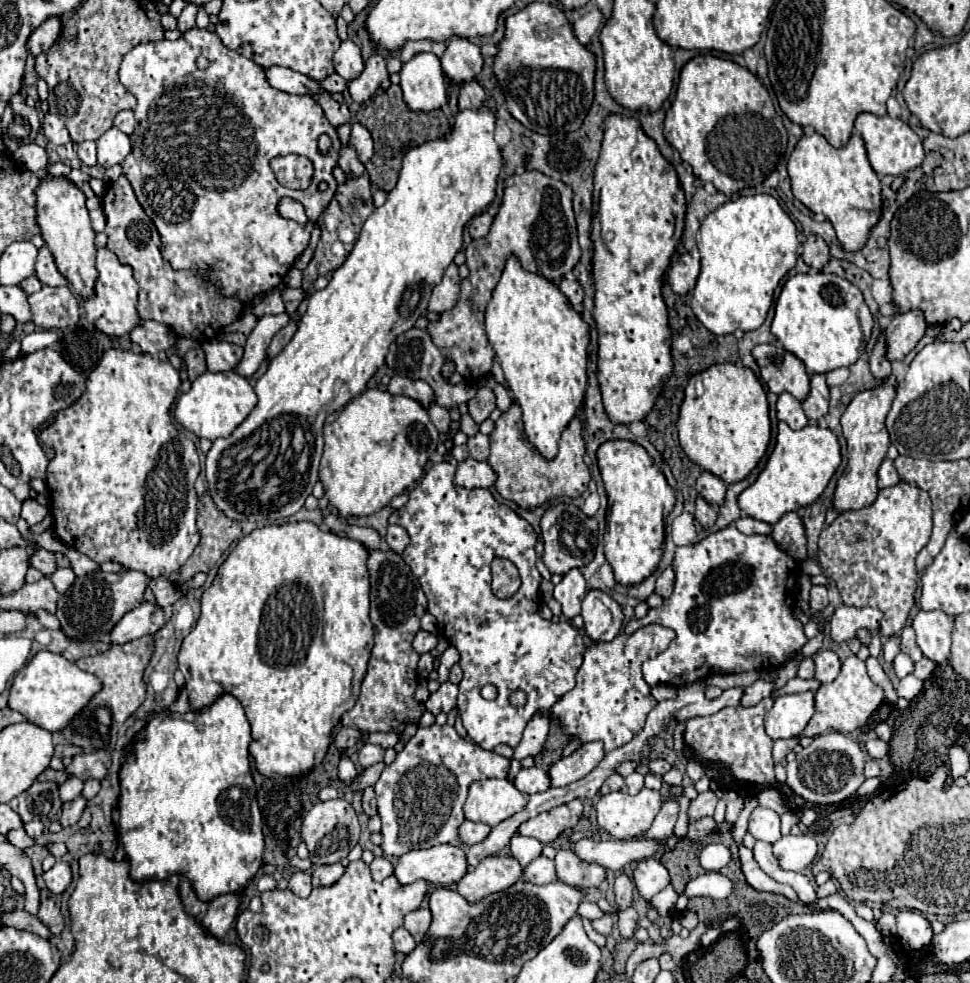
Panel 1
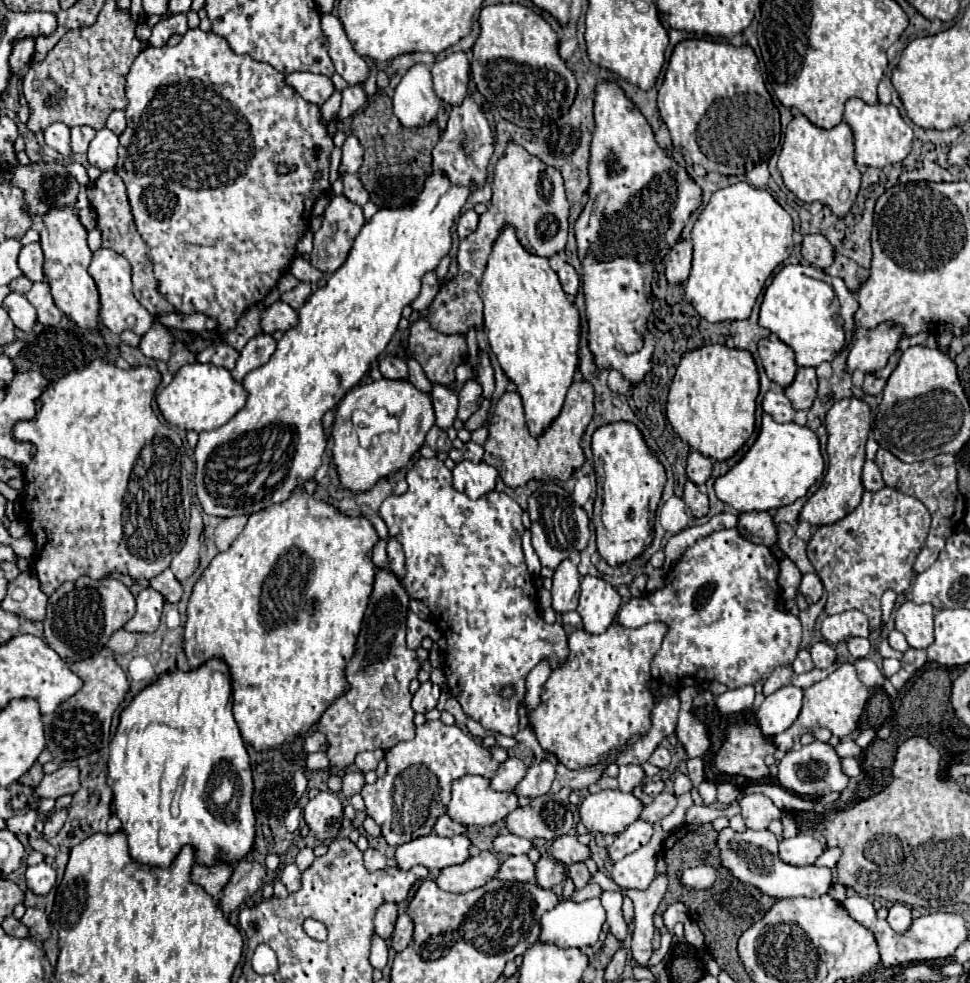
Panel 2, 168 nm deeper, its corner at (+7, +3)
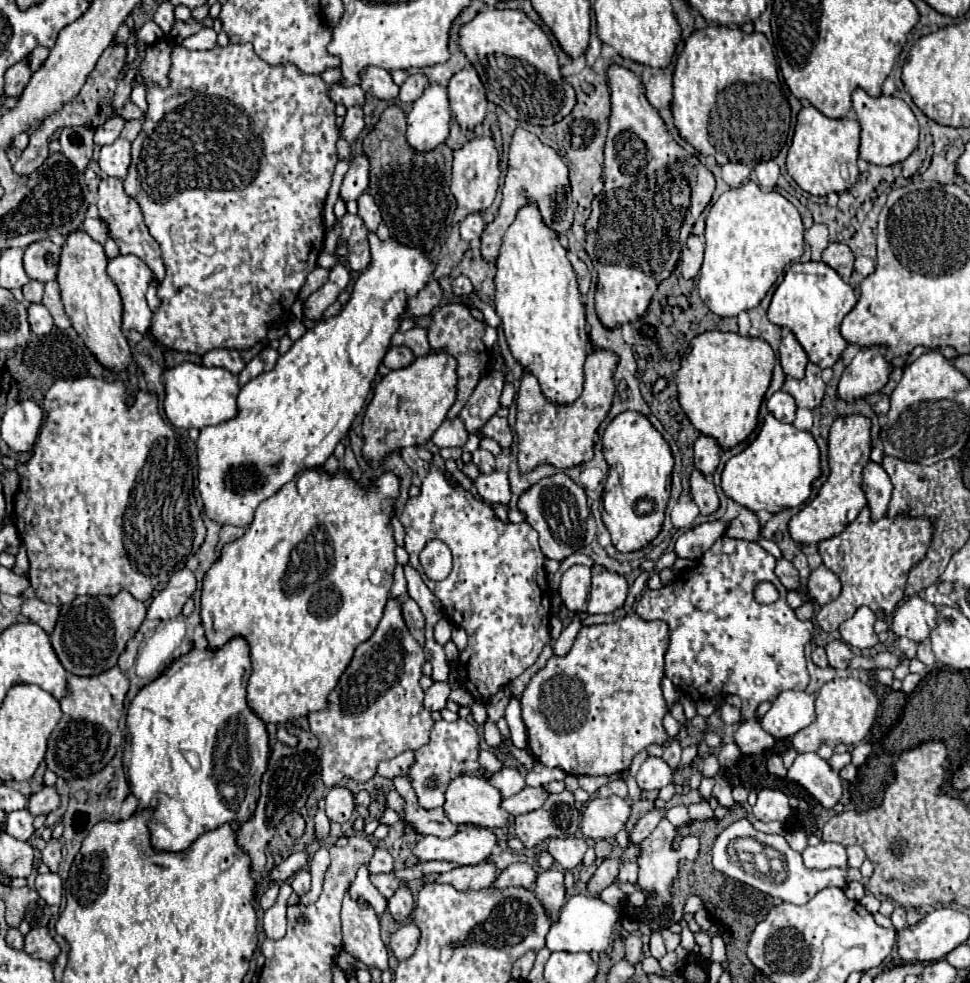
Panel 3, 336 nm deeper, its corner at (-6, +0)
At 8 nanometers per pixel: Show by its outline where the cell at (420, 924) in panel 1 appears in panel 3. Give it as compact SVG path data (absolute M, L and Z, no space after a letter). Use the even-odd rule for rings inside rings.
M415 923L401 925L399 931L395 931L391 935L391 951L393 951L393 955L399 961L409 959L415 953L417 945L419 945L419 937L421 937L421 933L419 933L419 927Z

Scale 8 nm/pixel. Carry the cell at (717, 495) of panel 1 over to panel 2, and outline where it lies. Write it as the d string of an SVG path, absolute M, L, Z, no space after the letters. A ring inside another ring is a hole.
M692 450L688 454L688 466L686 466L686 470L688 470L688 478L696 486L704 486L706 480L710 478L710 474L712 474L712 460L708 456Z

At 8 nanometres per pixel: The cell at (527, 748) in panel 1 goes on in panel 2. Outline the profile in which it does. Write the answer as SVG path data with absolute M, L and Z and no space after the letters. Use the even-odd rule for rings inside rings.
M548 660L538 662L538 664L530 670L530 674L528 674L528 678L526 678L526 706L528 706L528 712L534 710L534 706L538 706L540 694L542 694L542 684L544 684L546 678L550 676L552 666L550 666L550 662L548 662L548 664L546 664L546 662L548 662Z

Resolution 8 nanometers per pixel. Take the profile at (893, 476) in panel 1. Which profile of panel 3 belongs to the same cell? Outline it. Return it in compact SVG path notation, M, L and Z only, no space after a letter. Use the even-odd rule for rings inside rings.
M867 463L863 469L863 491L867 495L867 505L871 509L871 517L877 521L887 513L887 505L891 499L891 479L887 477L885 469L877 463Z

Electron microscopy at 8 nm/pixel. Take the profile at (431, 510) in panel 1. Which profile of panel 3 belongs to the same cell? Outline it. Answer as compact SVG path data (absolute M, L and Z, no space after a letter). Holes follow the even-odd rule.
M433 455L429 473L421 483L421 493L417 497L409 497L399 519L405 527L405 549L409 553L409 563L421 573L421 579L425 581L429 591L441 601L443 613L449 623L467 631L469 645L459 655L461 685L471 693L475 701L487 703L503 685L511 683L525 669L529 669L541 655L543 647L553 639L549 631L551 589L547 573L543 569L545 555L539 549L537 533L527 523L501 523L491 505L477 499L471 491L455 485L449 479L449 475L445 473L445 459L441 455ZM433 539L443 541L453 553L453 571L443 581L431 581L419 563L419 553Z

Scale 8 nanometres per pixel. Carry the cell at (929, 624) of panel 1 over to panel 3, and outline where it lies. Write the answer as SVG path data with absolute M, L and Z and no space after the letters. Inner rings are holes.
M919 595L905 599L893 613L893 631L899 637L909 637L915 643L929 641L931 629L937 625L937 609L931 603L925 603Z

